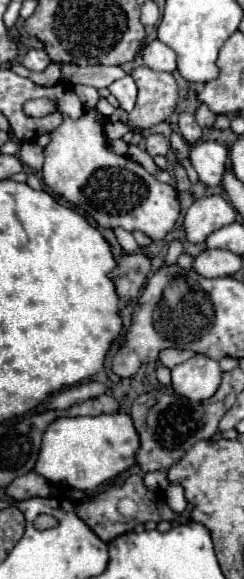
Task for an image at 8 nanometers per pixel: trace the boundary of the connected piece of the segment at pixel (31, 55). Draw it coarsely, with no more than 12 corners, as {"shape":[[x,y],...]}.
{"shape":[[28,50],[20,64],[28,70],[44,70],[50,56],[44,50]]}

